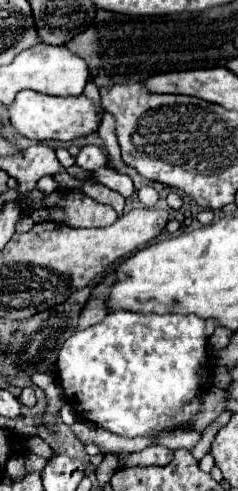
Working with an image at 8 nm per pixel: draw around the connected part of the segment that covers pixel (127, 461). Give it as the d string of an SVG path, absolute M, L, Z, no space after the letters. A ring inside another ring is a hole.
M152 444L140 452L130 452L130 454L120 456L118 470L134 466L134 464L138 464L138 466L164 466L164 464L170 464L170 460L172 460L172 450Z

